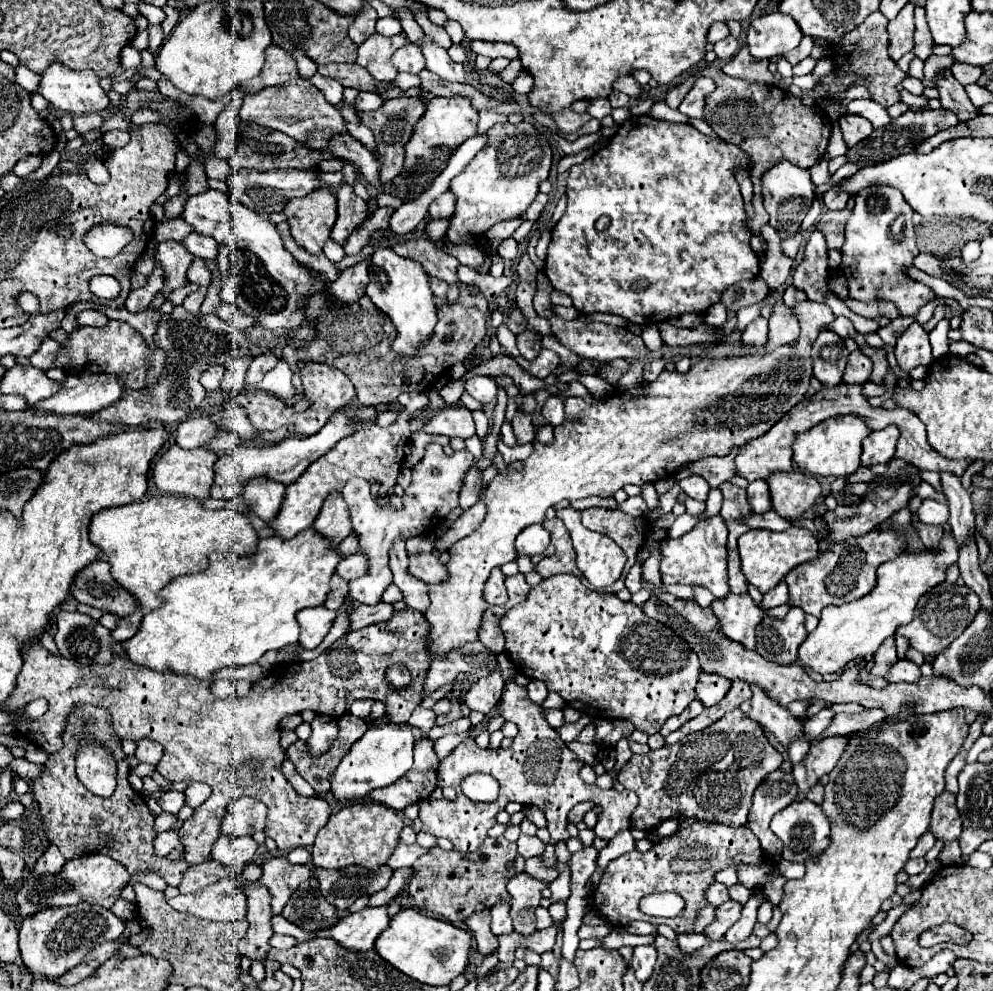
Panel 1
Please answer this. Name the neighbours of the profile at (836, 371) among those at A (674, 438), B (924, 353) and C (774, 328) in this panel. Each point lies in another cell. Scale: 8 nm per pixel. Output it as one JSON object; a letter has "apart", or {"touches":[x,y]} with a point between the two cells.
{"A":{"touches":[810,352]},"B":"apart","C":"apart"}

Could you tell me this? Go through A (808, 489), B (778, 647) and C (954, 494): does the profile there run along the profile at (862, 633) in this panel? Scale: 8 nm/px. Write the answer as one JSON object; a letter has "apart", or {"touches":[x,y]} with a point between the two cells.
{"A":"apart","B":{"touches":[799,647]},"C":{"touches":[956,538]}}

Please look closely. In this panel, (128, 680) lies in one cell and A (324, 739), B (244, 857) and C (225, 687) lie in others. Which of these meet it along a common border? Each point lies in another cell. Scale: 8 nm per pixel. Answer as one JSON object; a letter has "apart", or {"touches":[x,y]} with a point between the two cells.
{"A":{"touches":[327,715]},"B":{"touches":[213,845]},"C":{"touches":[215,695]}}

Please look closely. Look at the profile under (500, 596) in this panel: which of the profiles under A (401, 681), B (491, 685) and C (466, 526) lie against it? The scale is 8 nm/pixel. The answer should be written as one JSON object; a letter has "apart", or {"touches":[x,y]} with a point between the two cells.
{"A":"apart","B":"apart","C":"apart"}

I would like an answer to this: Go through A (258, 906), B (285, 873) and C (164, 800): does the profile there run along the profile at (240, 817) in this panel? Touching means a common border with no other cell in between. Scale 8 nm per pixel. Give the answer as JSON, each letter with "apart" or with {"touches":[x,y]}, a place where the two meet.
{"A":"apart","B":"apart","C":"apart"}

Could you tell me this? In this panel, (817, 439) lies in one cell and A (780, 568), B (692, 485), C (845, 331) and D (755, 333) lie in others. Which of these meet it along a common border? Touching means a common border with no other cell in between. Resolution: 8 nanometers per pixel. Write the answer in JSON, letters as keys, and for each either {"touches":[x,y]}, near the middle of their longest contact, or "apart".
{"A":"apart","B":"apart","C":"apart","D":"apart"}

